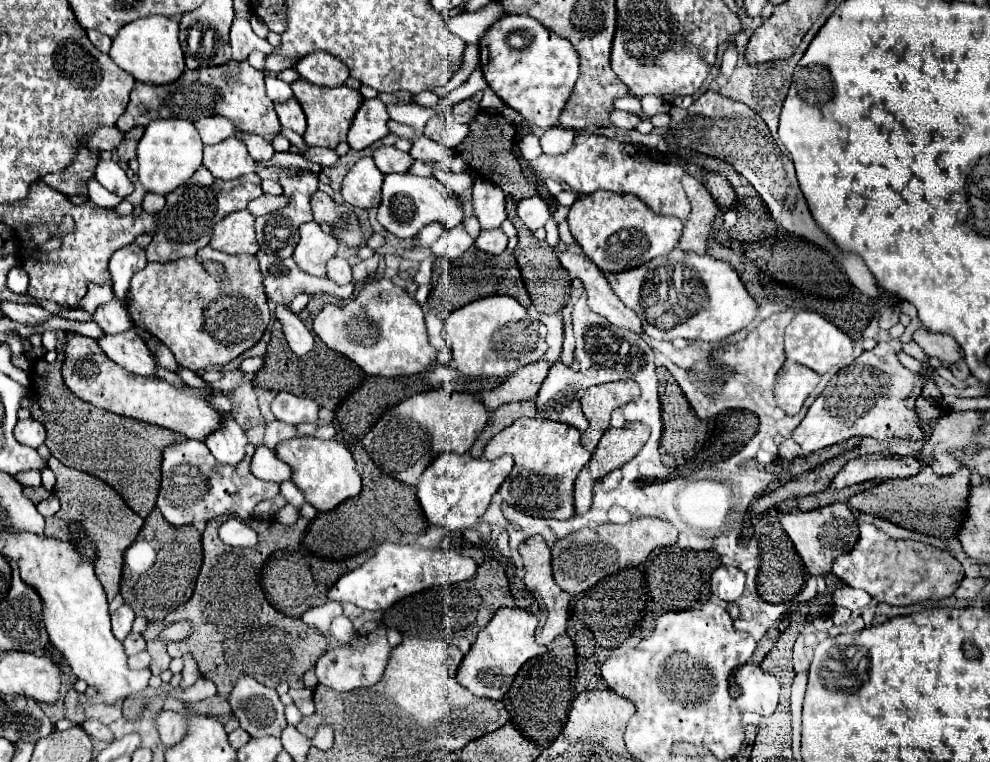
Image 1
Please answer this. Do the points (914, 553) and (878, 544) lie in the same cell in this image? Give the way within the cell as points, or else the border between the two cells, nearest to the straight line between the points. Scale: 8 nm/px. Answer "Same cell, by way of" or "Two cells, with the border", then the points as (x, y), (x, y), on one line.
Same cell, by way of (900, 567)

